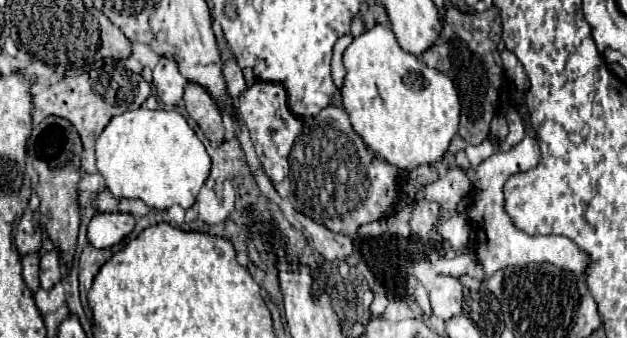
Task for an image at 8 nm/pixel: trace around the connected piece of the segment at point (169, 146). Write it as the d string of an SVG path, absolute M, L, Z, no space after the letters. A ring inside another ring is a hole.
M138 108L114 116L96 140L96 164L112 196L138 198L156 210L168 210L174 204L188 210L210 176L210 156L196 132L180 112L164 108Z

